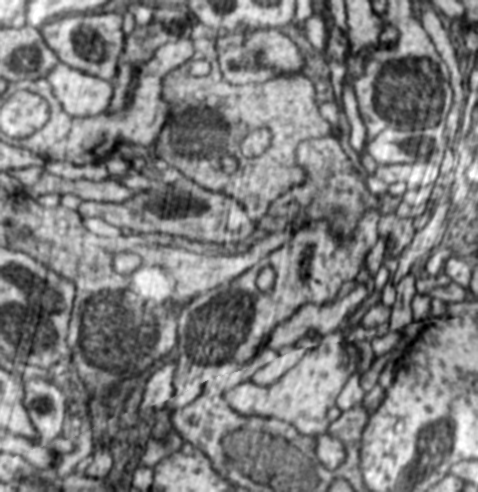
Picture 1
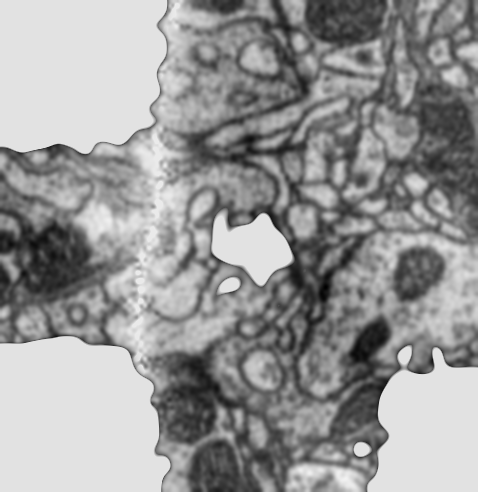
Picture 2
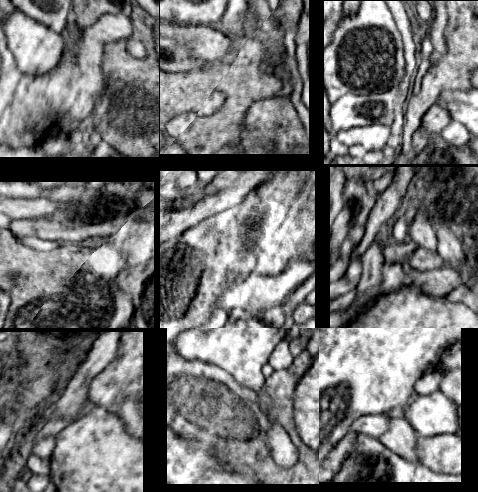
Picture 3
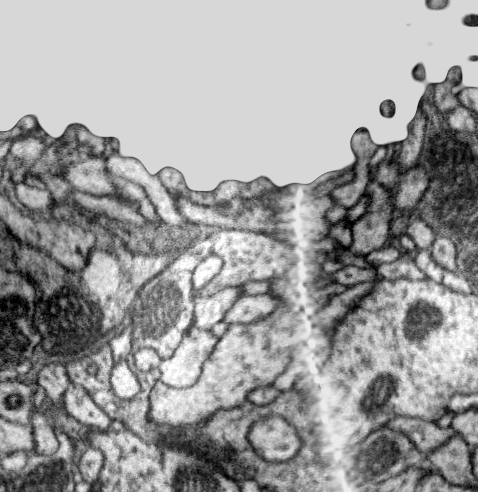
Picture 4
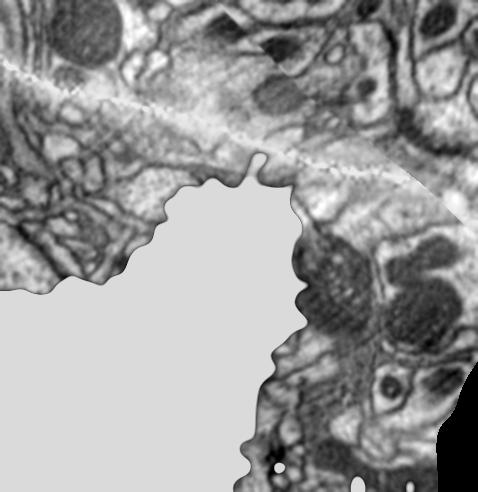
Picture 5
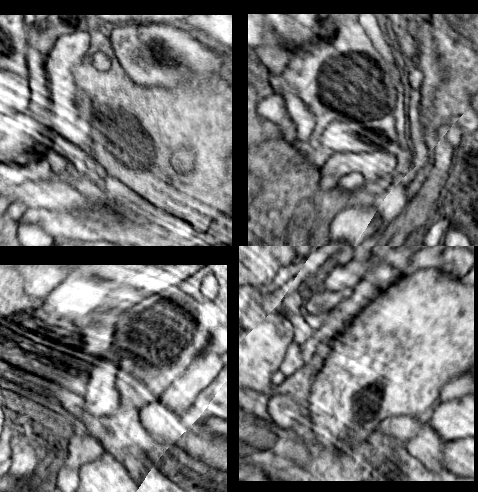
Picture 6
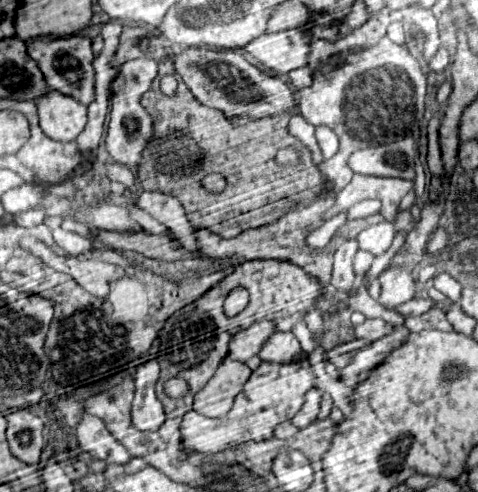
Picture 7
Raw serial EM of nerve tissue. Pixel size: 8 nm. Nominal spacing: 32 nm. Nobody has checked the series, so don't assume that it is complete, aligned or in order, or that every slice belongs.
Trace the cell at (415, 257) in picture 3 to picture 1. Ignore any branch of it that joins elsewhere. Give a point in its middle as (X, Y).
(450, 293)

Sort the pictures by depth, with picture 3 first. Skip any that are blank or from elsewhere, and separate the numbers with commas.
3, 1, 6, 5, 7, 4, 2

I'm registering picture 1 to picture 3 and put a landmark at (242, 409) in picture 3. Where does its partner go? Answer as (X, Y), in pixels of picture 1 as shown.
(299, 461)

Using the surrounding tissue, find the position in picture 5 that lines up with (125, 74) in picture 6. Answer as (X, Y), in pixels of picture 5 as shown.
(310, 68)

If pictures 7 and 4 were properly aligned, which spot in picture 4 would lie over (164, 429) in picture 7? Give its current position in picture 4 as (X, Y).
(136, 396)

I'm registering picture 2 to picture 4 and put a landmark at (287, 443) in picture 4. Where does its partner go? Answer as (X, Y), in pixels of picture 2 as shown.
(270, 373)

